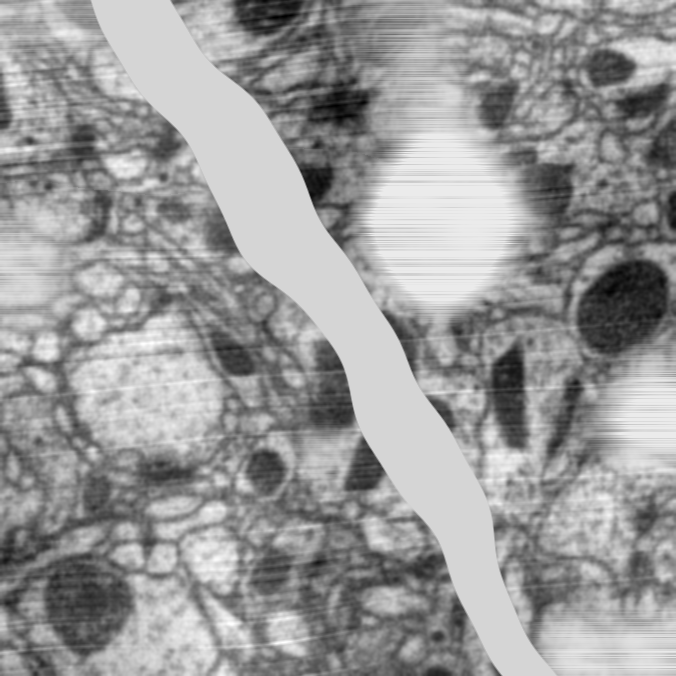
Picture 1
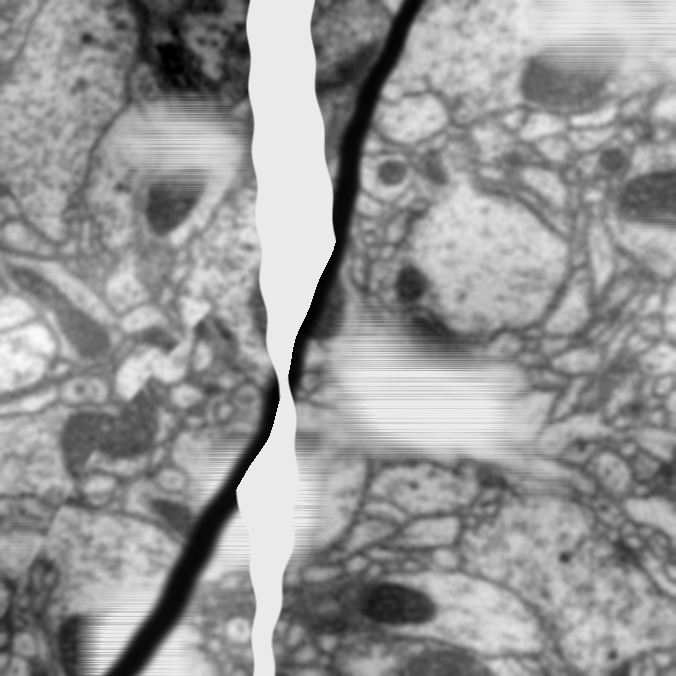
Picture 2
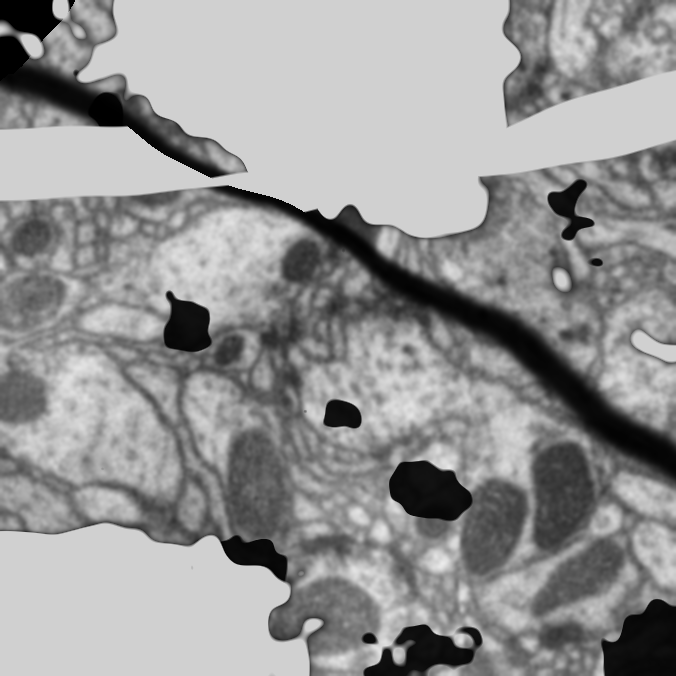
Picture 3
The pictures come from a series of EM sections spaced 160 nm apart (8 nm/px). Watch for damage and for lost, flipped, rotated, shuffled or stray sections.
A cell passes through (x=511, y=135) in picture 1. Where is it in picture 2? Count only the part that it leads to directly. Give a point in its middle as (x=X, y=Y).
(x=29, y=512)

